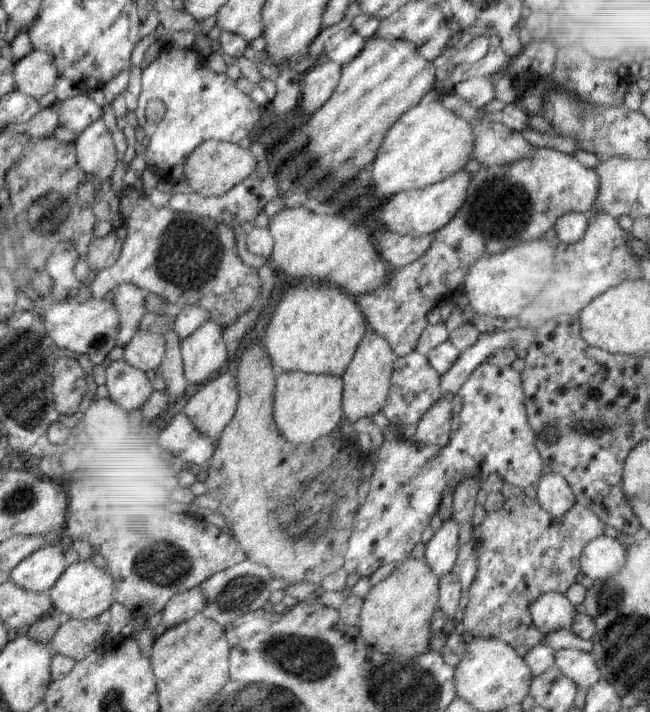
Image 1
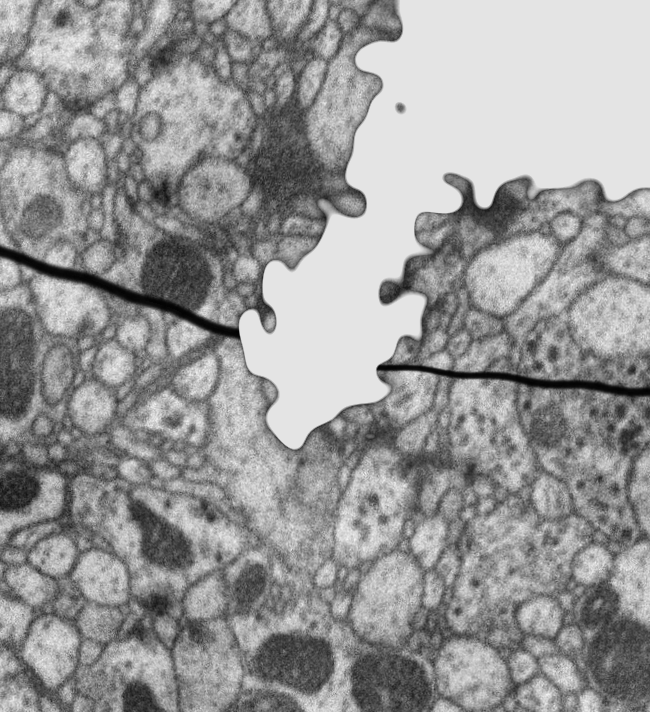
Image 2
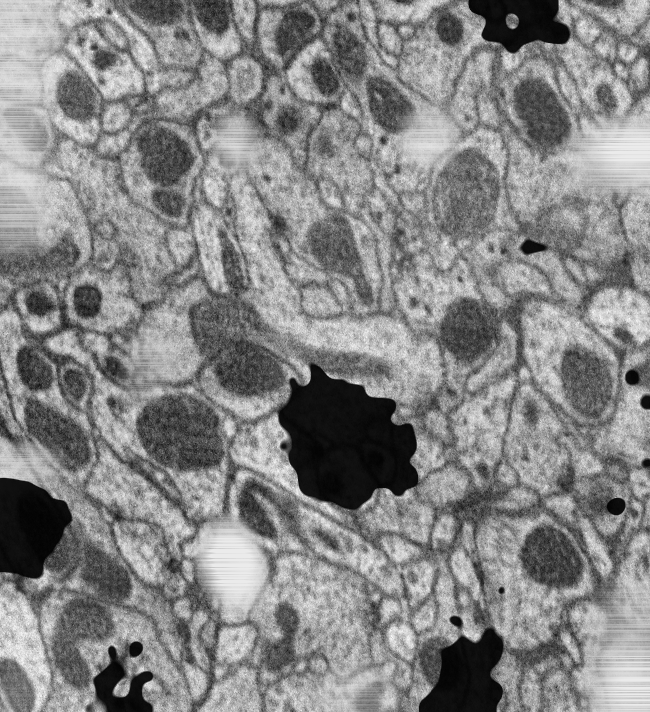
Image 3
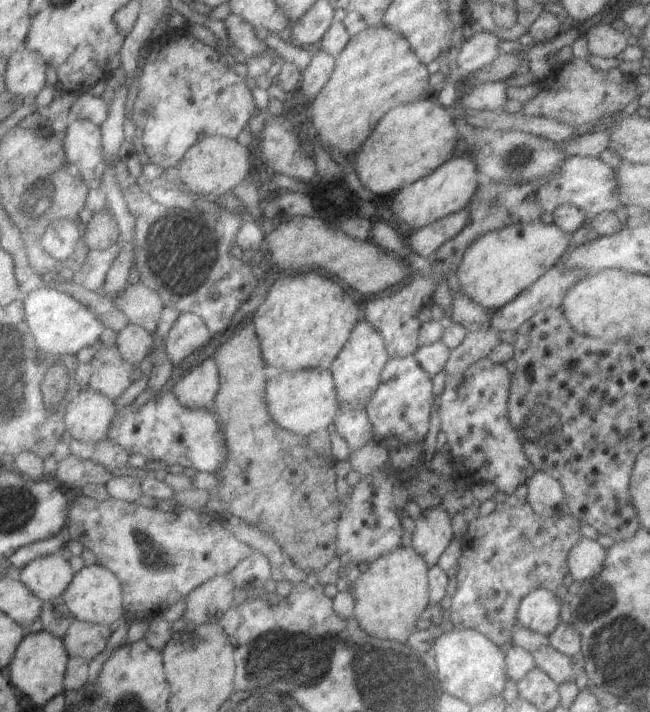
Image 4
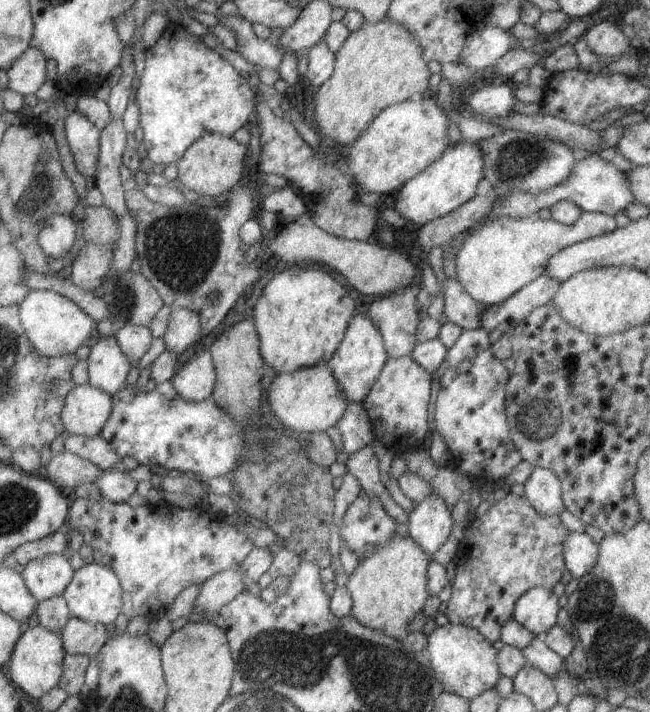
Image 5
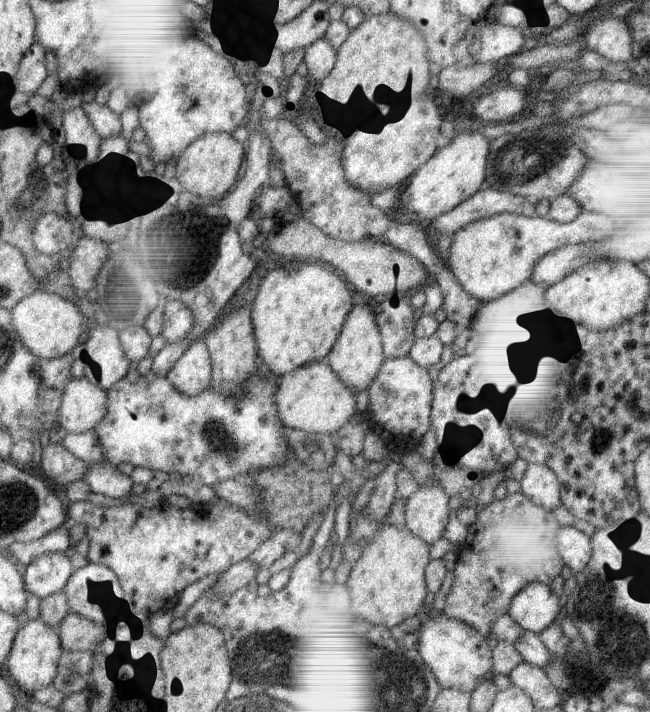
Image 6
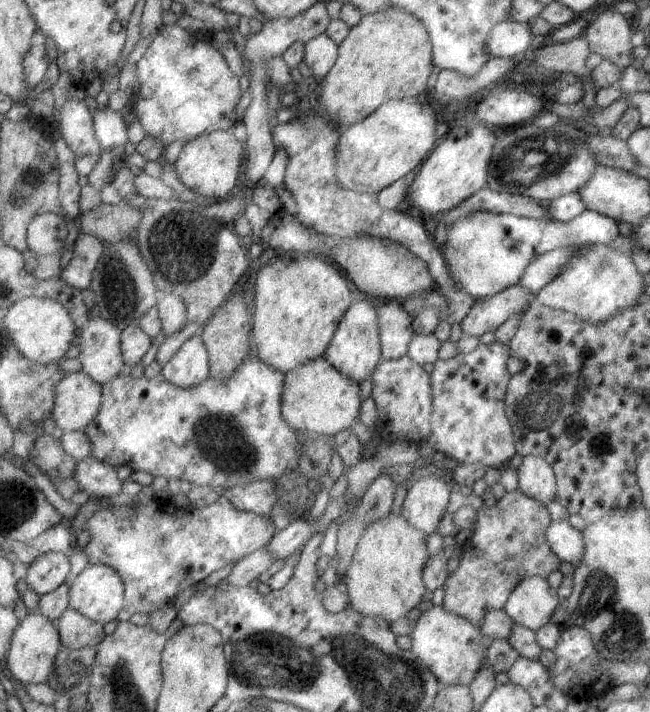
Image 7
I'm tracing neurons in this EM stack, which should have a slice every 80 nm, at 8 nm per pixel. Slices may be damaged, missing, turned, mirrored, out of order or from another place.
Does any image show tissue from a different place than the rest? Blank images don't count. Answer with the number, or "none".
3

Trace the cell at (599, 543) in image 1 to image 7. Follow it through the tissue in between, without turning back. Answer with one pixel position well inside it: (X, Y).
(567, 542)

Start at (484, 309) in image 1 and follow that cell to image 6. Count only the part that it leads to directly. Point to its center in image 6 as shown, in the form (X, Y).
(493, 255)

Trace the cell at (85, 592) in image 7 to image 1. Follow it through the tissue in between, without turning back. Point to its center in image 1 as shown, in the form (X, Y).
(82, 591)

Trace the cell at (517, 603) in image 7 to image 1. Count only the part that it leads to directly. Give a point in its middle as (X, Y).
(552, 613)

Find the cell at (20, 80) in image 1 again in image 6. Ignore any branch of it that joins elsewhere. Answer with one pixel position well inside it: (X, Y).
(34, 70)

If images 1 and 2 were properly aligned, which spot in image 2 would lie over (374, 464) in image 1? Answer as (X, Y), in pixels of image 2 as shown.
(359, 456)

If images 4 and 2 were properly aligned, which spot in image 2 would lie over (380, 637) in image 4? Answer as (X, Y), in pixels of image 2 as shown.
(373, 638)

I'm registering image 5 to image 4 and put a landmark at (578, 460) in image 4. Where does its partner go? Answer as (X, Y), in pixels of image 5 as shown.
(578, 460)

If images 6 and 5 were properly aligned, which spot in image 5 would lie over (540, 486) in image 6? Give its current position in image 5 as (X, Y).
(540, 486)

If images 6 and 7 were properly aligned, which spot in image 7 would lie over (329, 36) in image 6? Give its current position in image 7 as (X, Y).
(329, 36)

